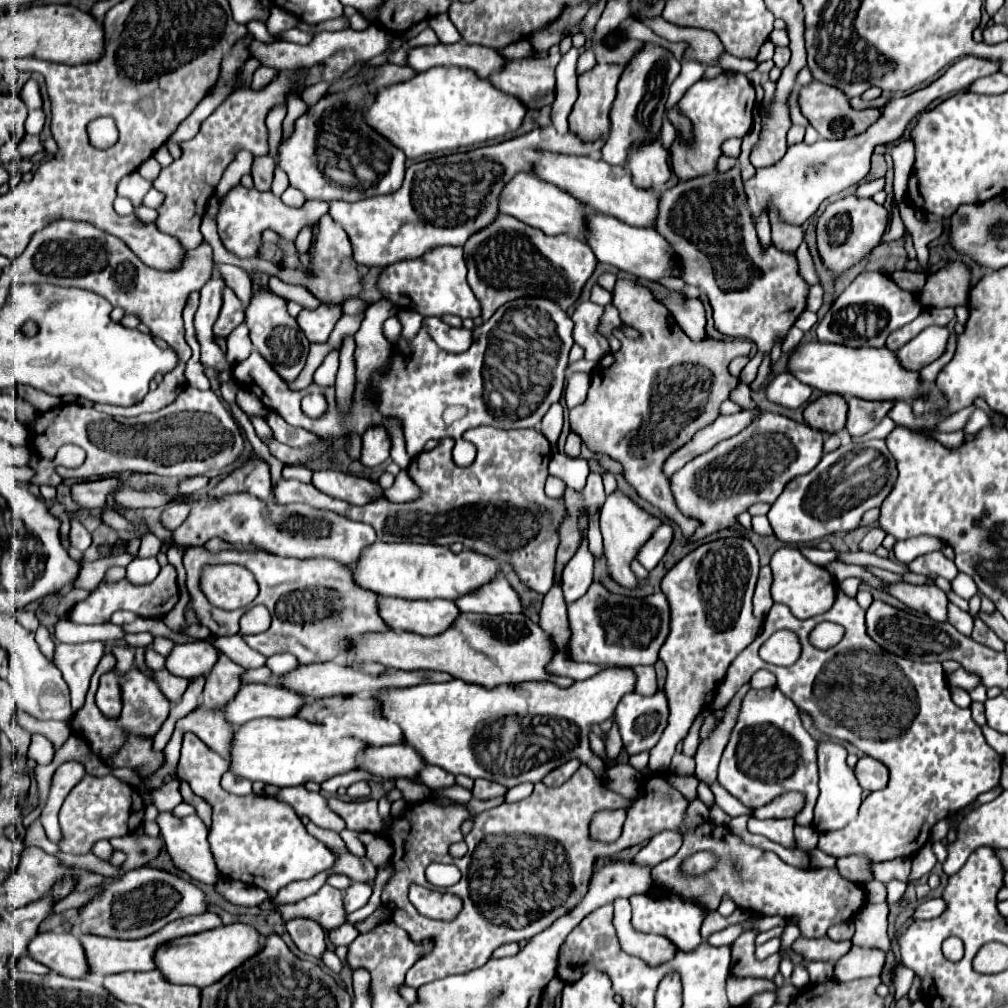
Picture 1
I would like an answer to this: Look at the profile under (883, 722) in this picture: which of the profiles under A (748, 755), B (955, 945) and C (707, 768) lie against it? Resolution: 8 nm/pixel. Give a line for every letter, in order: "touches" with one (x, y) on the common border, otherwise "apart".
A: touches (788, 697)
B: apart
C: touches (729, 702)

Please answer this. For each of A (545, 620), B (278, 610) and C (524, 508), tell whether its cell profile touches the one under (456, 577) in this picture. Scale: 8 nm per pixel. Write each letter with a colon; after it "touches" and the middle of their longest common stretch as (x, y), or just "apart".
A: apart
B: touches (361, 587)
C: touches (411, 542)

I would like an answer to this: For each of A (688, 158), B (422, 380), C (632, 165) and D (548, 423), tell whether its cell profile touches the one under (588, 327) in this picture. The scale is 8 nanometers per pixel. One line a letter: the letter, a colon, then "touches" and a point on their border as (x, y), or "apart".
A: apart
B: touches (571, 329)
C: apart
D: apart

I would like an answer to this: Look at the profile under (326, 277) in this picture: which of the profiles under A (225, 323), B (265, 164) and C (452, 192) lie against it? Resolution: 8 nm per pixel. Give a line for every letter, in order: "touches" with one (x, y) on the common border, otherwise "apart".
A: apart
B: apart
C: touches (347, 236)

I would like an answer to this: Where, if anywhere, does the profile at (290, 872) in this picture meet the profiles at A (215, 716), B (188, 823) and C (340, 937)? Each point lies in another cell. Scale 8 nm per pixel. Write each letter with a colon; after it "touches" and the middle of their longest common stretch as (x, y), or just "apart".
A: touches (205, 744)
B: touches (211, 853)
C: apart

